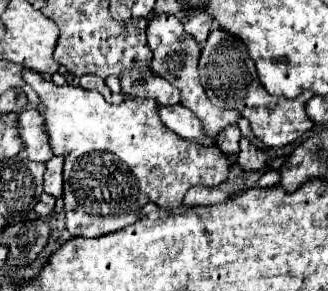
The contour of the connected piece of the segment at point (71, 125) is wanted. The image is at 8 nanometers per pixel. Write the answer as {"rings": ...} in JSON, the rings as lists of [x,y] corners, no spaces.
{"rings":[[[23,68],[21,72],[25,84],[29,84],[37,96],[39,96],[39,112],[43,116],[43,122],[45,122],[45,132],[49,136],[49,142],[51,142],[51,148],[55,154],[63,156],[65,158],[65,174],[63,174],[63,200],[65,200],[65,214],[67,214],[67,230],[71,236],[105,236],[109,232],[115,232],[115,230],[121,230],[129,224],[133,224],[137,218],[139,218],[139,212],[145,204],[153,202],[157,204],[159,208],[167,208],[167,210],[173,210],[173,208],[179,208],[181,206],[181,200],[185,196],[185,192],[191,188],[191,186],[207,186],[207,188],[215,188],[219,186],[227,174],[229,174],[229,164],[227,160],[223,160],[223,156],[219,156],[219,152],[215,152],[215,148],[195,148],[195,144],[187,144],[187,140],[183,140],[181,136],[175,136],[175,132],[171,132],[159,118],[159,110],[155,108],[155,102],[153,100],[125,100],[121,102],[119,106],[111,106],[105,102],[105,98],[99,94],[99,92],[93,92],[93,90],[83,90],[79,86],[55,86],[51,80],[45,80],[41,74],[37,74],[35,70],[31,68]]]}

